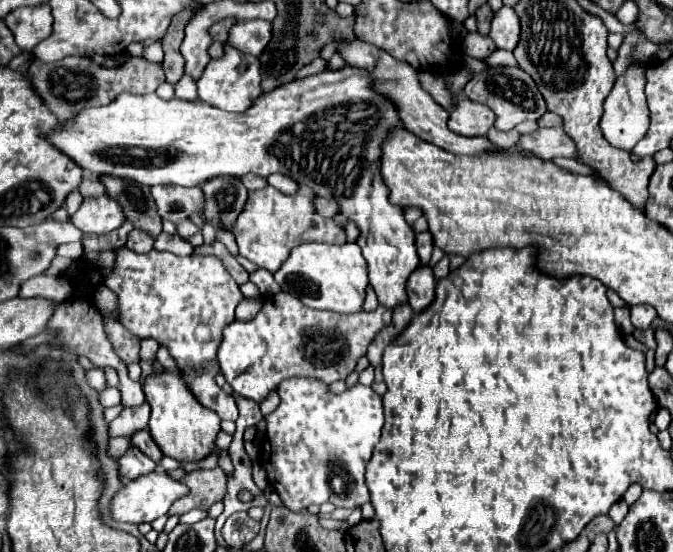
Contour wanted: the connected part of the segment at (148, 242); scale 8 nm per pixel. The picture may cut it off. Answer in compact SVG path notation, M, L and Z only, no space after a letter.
M133 229L129 233L129 239L127 239L127 247L131 251L137 251L137 253L147 253L153 249L153 243L155 239L151 235L147 235L145 231L139 231L139 229Z

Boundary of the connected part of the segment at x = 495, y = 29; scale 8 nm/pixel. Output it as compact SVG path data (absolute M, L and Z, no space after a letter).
M501 7L499 11L493 13L491 19L491 31L489 37L495 41L499 49L513 51L515 43L519 41L519 17L511 7Z

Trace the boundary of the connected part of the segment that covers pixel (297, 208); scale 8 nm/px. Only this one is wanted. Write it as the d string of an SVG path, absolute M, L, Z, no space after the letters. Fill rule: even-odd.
M301 185L301 193L283 195L275 187L265 187L249 193L245 209L239 213L233 233L237 239L239 255L253 261L257 267L263 267L271 273L279 269L279 265L287 259L289 251L301 243L309 241L325 241L325 243L345 243L343 227L335 225L333 219L325 219L313 209L315 193L309 187Z

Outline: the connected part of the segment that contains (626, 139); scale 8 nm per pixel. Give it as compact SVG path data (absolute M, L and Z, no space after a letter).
M639 61L629 63L627 69L623 71L623 75L617 77L611 93L605 99L605 113L603 113L603 119L601 119L603 135L611 145L625 149L625 151L631 151L635 147L635 143L645 135L647 123L649 123L647 103L645 103L645 93L643 93L645 69L647 69L645 63L639 63Z

